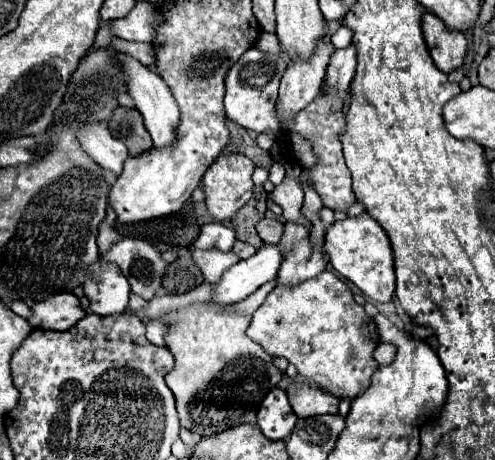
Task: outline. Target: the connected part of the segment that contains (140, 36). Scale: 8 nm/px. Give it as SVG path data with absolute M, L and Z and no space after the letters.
M137 2L135 8L119 20L111 20L111 32L117 38L133 42L151 42L155 38L155 24L159 22L159 12L149 2Z

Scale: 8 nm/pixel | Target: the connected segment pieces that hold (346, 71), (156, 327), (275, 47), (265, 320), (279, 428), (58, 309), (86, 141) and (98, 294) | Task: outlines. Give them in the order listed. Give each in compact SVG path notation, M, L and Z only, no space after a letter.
M349 44L347 48L335 50L327 66L325 82L331 88L335 88L339 94L347 94L351 80L355 76L355 66L357 66L357 50L353 44Z
M151 320L147 324L147 340L161 346L163 344L163 336L167 332L167 326L163 324L163 320Z
M263 32L263 34L257 38L255 46L257 46L259 50L263 50L263 52L281 54L281 44L279 44L277 36L275 36L275 34L271 34L271 32Z
M327 270L295 288L275 286L253 314L247 336L261 344L267 354L287 358L297 366L299 374L311 378L315 384L337 398L355 398L365 392L365 388L371 384L373 372L379 368L379 364L373 360L373 350L379 344L379 334L373 318L369 318L363 306L353 300L351 290L333 272Z
M273 388L267 398L263 398L257 412L257 424L261 432L271 440L285 440L291 434L295 422L297 416L293 414L285 392L281 388Z
M61 292L61 294L51 296L49 300L33 304L31 318L27 322L31 324L31 328L63 332L75 326L85 314L87 312L75 294Z
M89 124L77 132L83 150L105 170L121 174L129 152L125 144L111 136L105 124Z
M99 260L91 266L89 278L85 280L85 296L89 298L89 310L101 316L125 312L131 288L127 286L127 278L121 276L115 264L105 264Z

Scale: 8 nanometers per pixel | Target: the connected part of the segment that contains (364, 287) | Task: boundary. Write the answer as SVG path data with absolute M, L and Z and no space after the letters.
M367 212L359 216L349 216L345 220L337 220L327 228L325 234L325 252L333 268L351 280L365 296L375 302L391 302L395 294L395 266L393 266L393 250L387 232L375 222Z

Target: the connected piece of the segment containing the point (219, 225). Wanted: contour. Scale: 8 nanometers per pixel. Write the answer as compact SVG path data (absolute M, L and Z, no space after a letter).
M211 222L211 224L203 224L201 226L201 234L199 238L193 242L193 250L195 248L217 248L217 250L231 250L235 244L235 230L225 226L223 222Z

